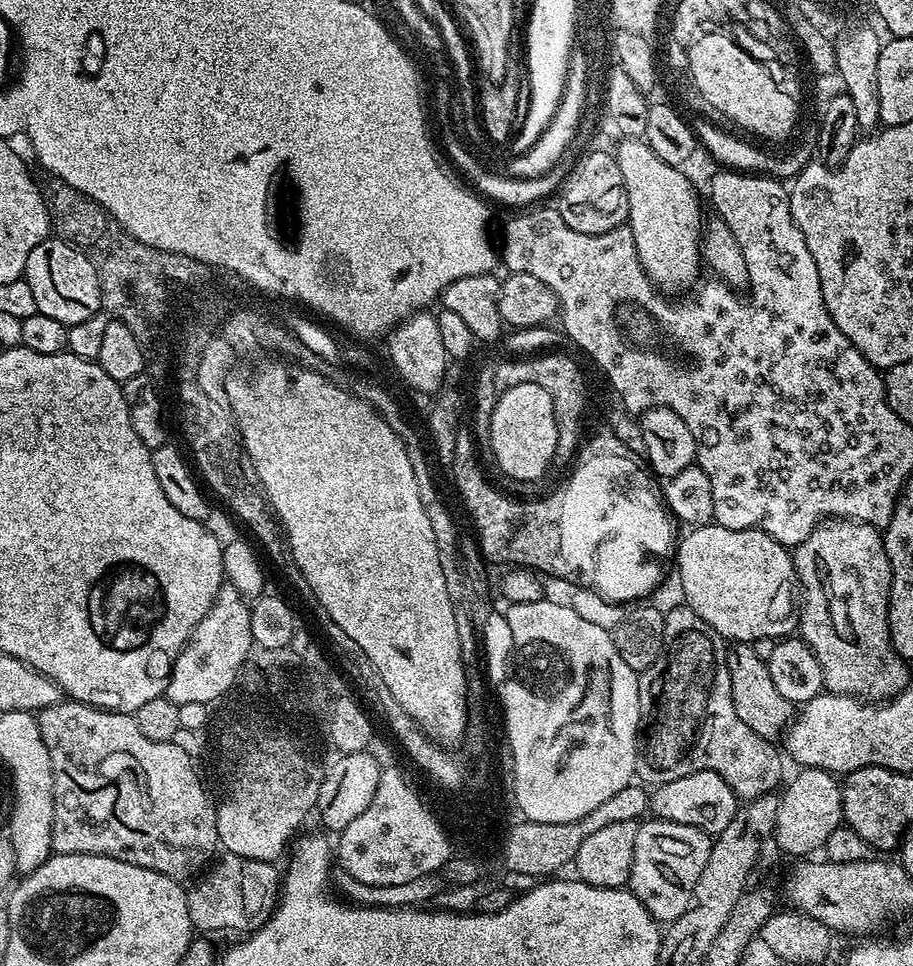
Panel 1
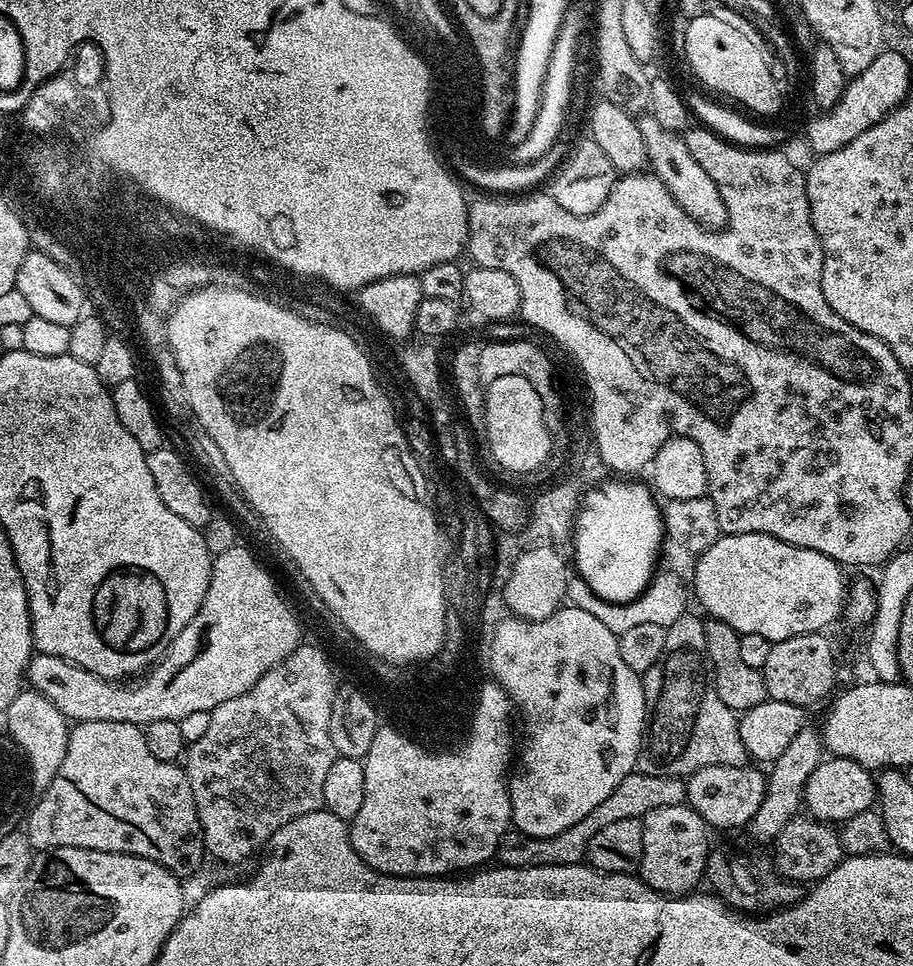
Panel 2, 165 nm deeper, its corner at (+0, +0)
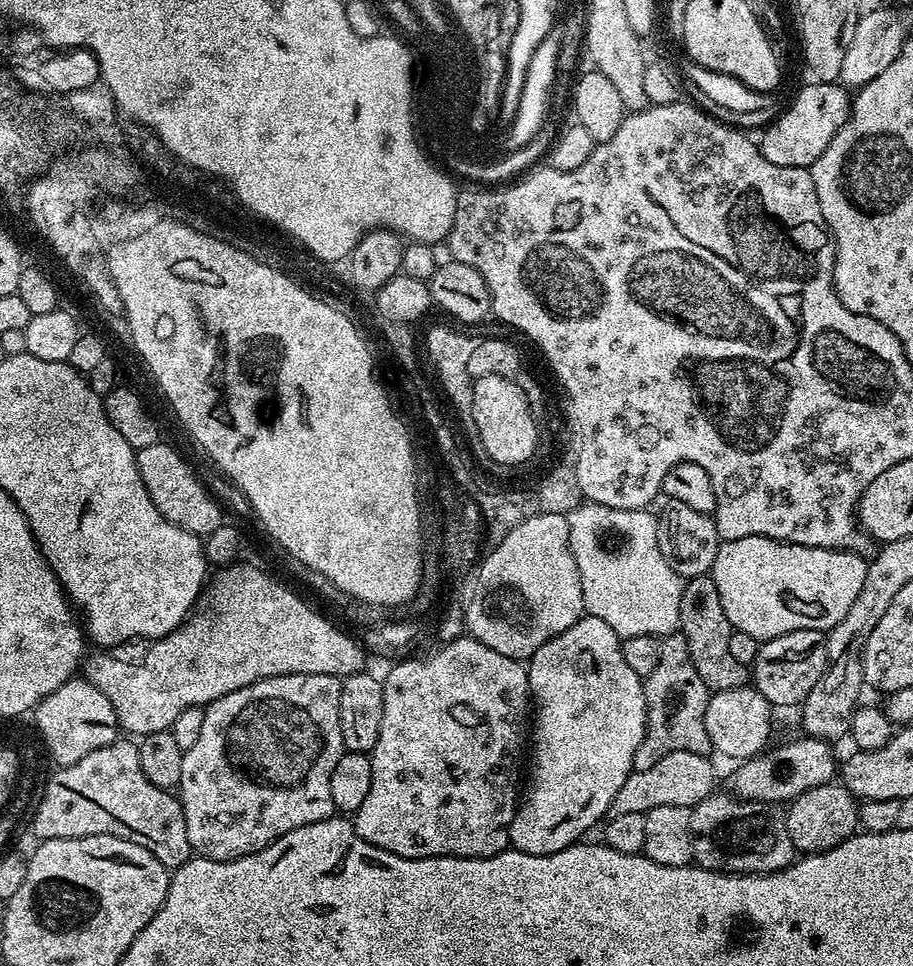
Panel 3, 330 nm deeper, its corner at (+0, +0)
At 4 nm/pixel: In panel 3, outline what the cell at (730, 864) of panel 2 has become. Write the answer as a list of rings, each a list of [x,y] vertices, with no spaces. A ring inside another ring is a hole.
[[[717,790],[698,802],[690,814],[692,859],[699,867],[733,874],[763,874],[777,872],[796,863],[798,853],[790,838],[790,830],[786,830],[786,812],[780,804],[742,800],[723,791]]]

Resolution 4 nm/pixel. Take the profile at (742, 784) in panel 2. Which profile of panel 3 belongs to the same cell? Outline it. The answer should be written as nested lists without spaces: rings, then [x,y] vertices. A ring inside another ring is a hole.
[[[807,734],[801,737],[801,740],[796,740],[793,744],[780,744],[777,748],[772,746],[759,756],[739,761],[728,780],[727,787],[731,795],[742,800],[780,804],[795,800],[806,794],[806,790],[814,790],[814,786],[833,783],[838,776],[838,760],[836,764],[836,756],[832,753],[833,745],[827,740],[818,740]]]

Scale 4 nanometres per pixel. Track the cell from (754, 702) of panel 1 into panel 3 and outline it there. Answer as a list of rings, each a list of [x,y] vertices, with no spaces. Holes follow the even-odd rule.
[[[711,575],[693,576],[685,583],[680,603],[679,631],[686,638],[686,646],[690,650],[694,670],[698,670],[698,678],[706,682],[709,690],[734,690],[749,683],[749,666],[738,662],[730,654],[730,638],[734,629],[722,610],[722,598],[718,598],[718,586],[714,586]]]

